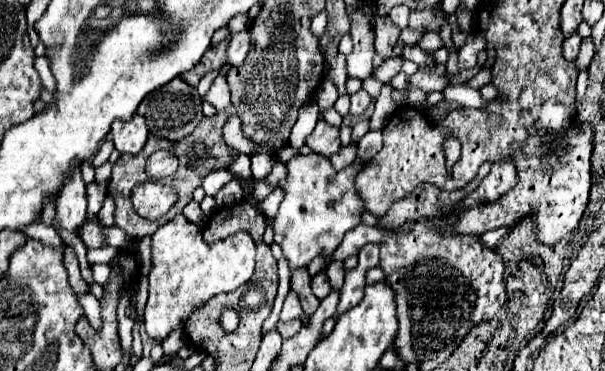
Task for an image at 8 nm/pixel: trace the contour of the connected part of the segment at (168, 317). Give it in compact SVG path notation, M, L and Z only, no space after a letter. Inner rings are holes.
M178 214L174 220L166 222L158 228L158 232L152 236L152 272L150 272L150 294L146 302L146 314L144 314L144 326L148 336L162 342L174 328L182 326L194 310L204 306L212 296L220 292L232 292L238 286L246 284L254 272L254 256L256 256L256 244L246 232L236 232L224 240L210 244L202 242L200 226L188 222L182 214Z

